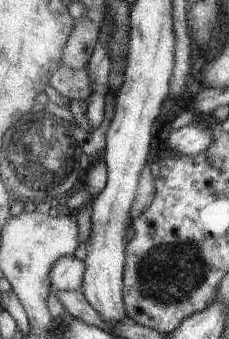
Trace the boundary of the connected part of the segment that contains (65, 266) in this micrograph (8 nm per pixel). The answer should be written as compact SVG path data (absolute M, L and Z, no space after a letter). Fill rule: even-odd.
M64 255L50 269L50 285L60 291L82 290L84 275L84 260L74 255Z

